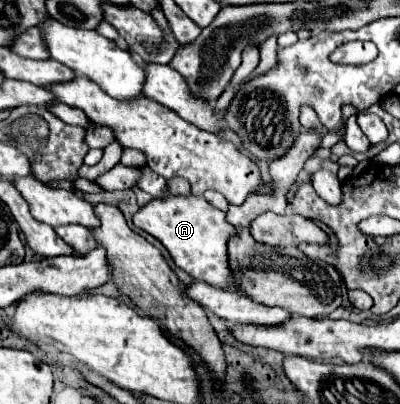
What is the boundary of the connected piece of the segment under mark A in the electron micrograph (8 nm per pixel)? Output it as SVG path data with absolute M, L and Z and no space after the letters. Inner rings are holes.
M203 196L153 198L133 214L133 224L157 238L171 254L175 266L195 280L223 290L233 288L233 274L227 268L227 240L233 234L233 226L225 220L225 212L213 208Z

